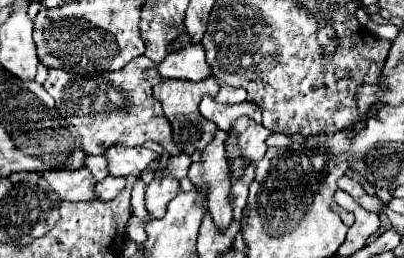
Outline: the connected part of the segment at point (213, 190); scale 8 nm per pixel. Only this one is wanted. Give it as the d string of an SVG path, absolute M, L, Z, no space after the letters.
M217 130L213 142L201 152L203 162L193 162L189 168L189 178L195 186L207 190L207 210L211 212L215 224L219 228L227 228L233 220L233 212L229 206L229 188L231 188L231 174L225 160L225 146L227 132Z

